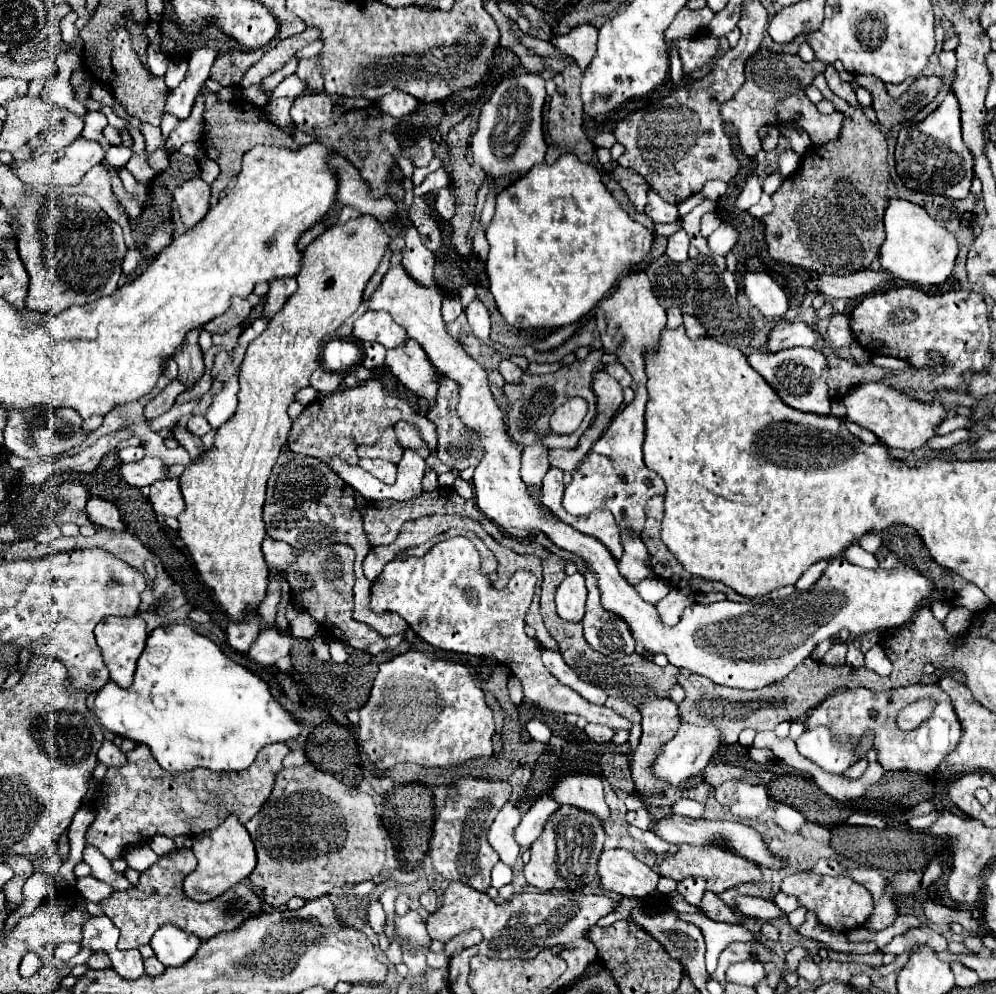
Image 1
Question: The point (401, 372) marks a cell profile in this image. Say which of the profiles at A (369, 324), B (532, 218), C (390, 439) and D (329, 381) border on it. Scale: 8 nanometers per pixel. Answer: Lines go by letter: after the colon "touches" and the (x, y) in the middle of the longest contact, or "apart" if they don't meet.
A: touches (399, 346)
B: apart
C: apart
D: apart

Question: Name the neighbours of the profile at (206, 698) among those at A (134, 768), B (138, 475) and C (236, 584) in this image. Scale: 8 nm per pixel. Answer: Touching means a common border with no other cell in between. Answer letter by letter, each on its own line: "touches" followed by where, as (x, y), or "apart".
A: touches (203, 767)
B: apart
C: apart

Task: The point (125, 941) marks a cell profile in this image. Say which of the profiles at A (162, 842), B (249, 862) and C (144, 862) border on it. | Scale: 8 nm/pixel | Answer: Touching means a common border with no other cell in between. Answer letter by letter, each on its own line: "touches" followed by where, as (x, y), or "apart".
A: touches (169, 853)
B: touches (191, 872)
C: touches (150, 866)

